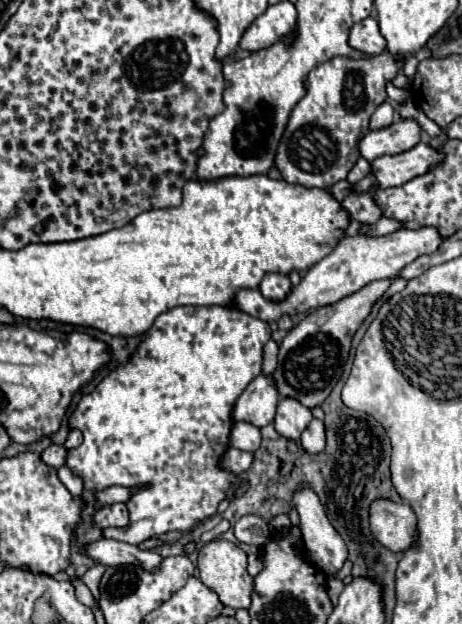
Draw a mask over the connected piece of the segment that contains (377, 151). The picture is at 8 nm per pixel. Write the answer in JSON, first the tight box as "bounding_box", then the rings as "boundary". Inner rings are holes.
{"bounding_box":[359,120,421,160],"boundary":[[[401,120],[381,130],[369,130],[359,142],[359,152],[367,160],[385,154],[399,154],[411,150],[421,142],[421,126],[415,120]]]}

